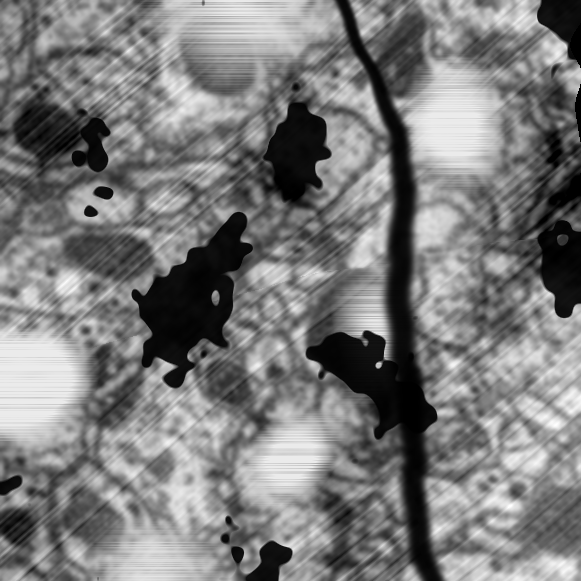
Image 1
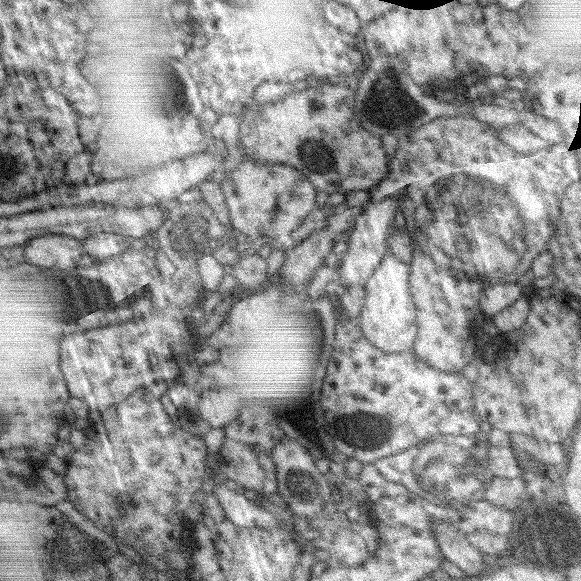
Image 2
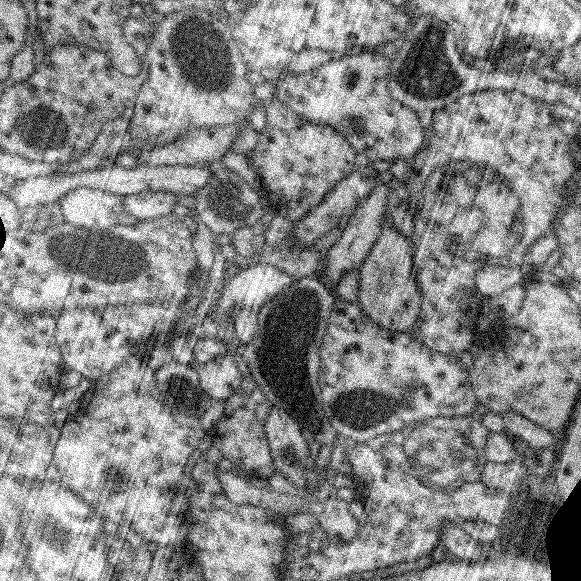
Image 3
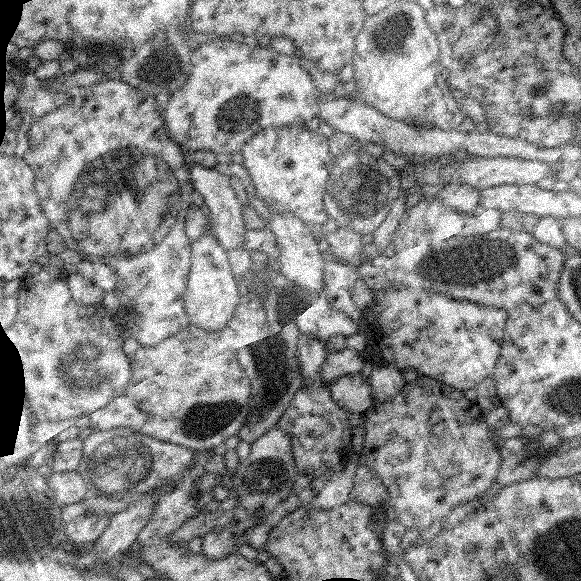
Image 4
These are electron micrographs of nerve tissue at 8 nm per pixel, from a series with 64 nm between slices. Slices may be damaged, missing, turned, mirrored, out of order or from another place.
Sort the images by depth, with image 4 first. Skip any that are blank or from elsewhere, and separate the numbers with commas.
4, 2, 3, 1

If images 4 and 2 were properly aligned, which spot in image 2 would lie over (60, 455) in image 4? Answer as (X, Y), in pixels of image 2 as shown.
(508, 461)

